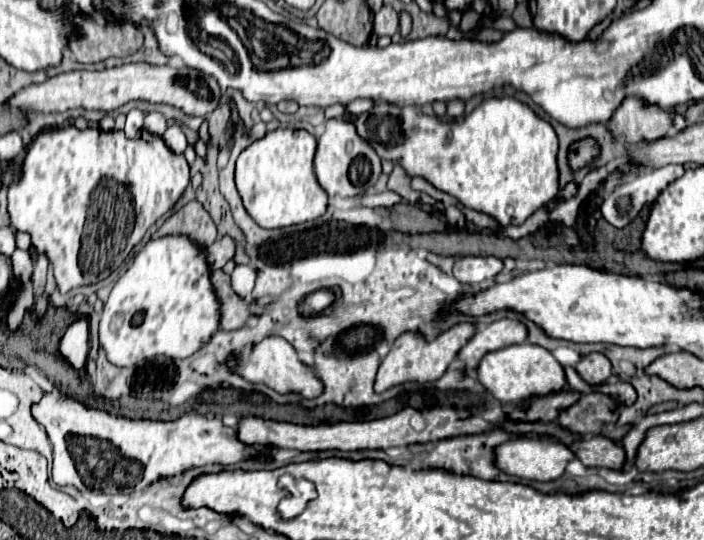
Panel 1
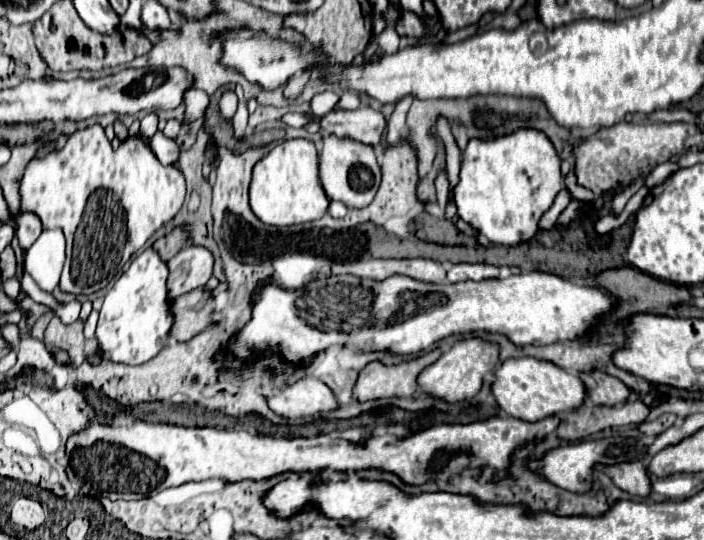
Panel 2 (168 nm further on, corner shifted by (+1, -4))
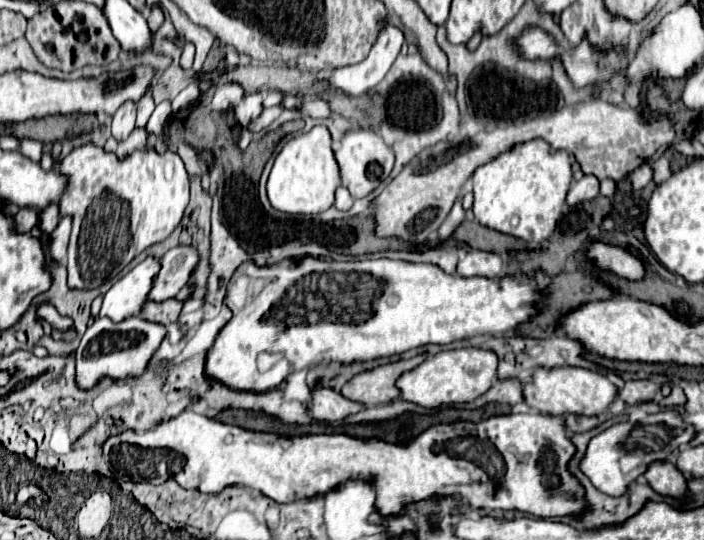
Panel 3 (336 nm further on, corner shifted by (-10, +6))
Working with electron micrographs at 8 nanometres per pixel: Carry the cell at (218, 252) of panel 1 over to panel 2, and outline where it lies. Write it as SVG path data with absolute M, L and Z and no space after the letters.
M184 246L168 262L168 300L192 292L212 276L212 254L200 246Z

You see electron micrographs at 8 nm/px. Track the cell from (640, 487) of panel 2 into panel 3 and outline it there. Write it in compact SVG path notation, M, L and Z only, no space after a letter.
M651 462L643 476L649 482L649 486L663 496L681 498L687 492L685 476L671 462Z

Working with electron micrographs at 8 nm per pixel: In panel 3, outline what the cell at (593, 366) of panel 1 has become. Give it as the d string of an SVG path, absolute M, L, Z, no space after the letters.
M629 380L629 382L625 382L623 388L619 388L617 396L623 402L635 404L639 400L651 400L657 392L659 392L659 386L651 380Z

